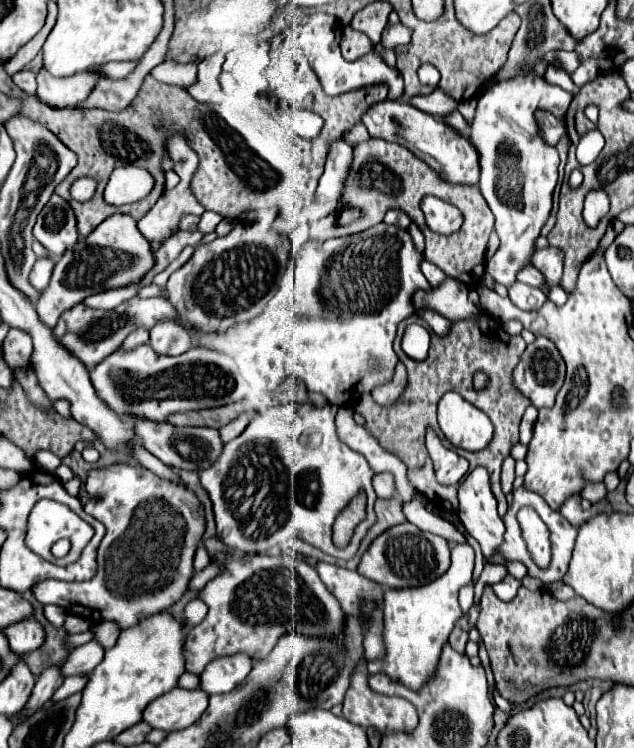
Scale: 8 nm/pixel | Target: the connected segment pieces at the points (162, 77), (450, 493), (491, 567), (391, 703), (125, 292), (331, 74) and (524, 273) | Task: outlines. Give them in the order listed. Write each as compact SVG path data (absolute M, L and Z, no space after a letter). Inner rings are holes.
M165 60L163 64L155 66L155 70L151 70L151 76L159 82L165 82L165 84L189 88L195 82L197 65L194 63L179 64Z
M411 316L403 320L397 328L396 338L393 343L394 351L399 360L407 366L409 372L409 388L405 390L405 396L401 396L401 400L393 406L393 408L381 408L377 402L373 402L371 396L363 396L357 406L355 412L359 412L365 422L367 422L367 430L377 438L377 442L391 454L395 454L397 458L401 458L407 466L407 478L409 482L423 492L425 498L429 498L429 502L433 502L437 508L443 508L445 512L457 512L459 504L457 504L457 488L459 484L453 486L441 486L435 476L433 476L433 462L429 458L429 452L425 448L425 434L427 428L433 426L437 436L441 440L443 434L439 430L437 424L437 402L439 398L449 392L455 390L459 392L467 402L471 402L473 406L477 406L479 410L483 410L493 426L495 426L495 436L491 440L491 444L485 450L479 452L471 452L471 464L475 466L485 466L491 474L491 486L493 486L493 494L499 502L499 516L503 518L507 512L507 500L505 494L501 492L499 486L499 472L501 472L501 462L509 456L511 446L519 440L519 422L521 416L525 412L525 408L531 404L527 396L523 396L515 386L513 386L513 370L519 364L519 358L525 350L525 340L521 336L503 336L505 332L501 328L497 328L497 320L489 318L489 316L481 316L477 322L471 320L459 320L453 326L453 332L447 335L447 338L439 338L439 336L431 336L431 348L429 348L429 356L422 361L416 361L403 352L401 348L401 339L405 328L411 322L417 322L425 328L429 328L421 318ZM477 370L483 370L489 374L489 384L485 390L473 390L473 374Z
M485 563L479 580L474 585L474 603L480 602L484 586L495 584L503 580L507 575L507 568L504 565Z
M359 658L357 660L357 668L353 670L353 676L351 676L351 684L349 684L349 690L345 694L345 700L343 700L343 716L357 724L357 726L363 726L363 728L369 728L369 726L375 726L379 732L393 732L393 730L413 730L417 726L417 712L413 708L413 704L409 704L407 700L403 698L397 698L397 696L385 696L385 694L377 694L369 688L369 672L365 670L365 664L367 660L365 658Z
M147 274L139 284L133 284L133 286L127 286L127 288L115 288L115 290L105 290L105 292L99 292L99 294L93 294L89 298L83 300L83 304L87 304L89 308L115 308L117 304L133 298L137 294L137 290L141 286L147 286L151 282L151 276Z
M315 12L309 16L309 20L305 24L287 28L285 34L291 38L291 42L301 42L301 46L305 46L305 56L309 60L309 66L319 76L319 80L323 84L323 92L327 96L341 96L345 92L355 92L355 90L371 88L377 84L385 84L389 88L389 100L401 100L405 96L403 76L397 72L395 66L389 66L377 50L369 52L367 56L363 56L355 62L347 62L343 58L343 54L341 54L343 26L337 22L335 16L329 16L325 12Z
M535 266L523 268L523 270L517 274L517 280L519 280L519 282L525 282L525 284L529 284L529 286L535 286L535 288L543 288L543 286L547 284L545 276L541 276L541 272L539 272Z

